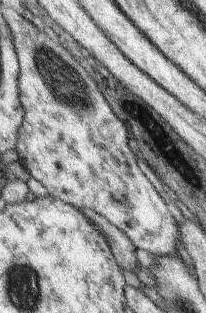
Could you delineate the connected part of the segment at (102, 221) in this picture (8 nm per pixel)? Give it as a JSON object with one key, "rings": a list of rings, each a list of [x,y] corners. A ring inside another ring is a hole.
{"rings":[[[94,209],[83,210],[92,219],[93,222],[101,229],[104,236],[112,244],[113,251],[120,261],[123,268],[130,271],[135,271],[139,265],[137,259],[137,246],[129,237],[125,230],[117,227],[113,222],[110,222],[104,215],[97,213]]]}

